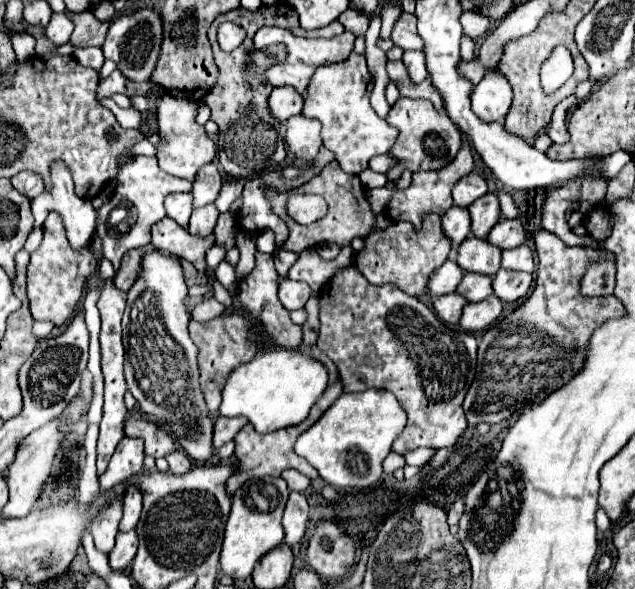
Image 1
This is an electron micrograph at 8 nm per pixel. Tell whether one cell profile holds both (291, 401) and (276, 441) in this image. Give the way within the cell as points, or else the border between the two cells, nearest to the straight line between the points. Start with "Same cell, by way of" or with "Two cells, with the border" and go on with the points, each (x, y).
Two cells, with the border (248, 423), (251, 423), (255, 430), (261, 434), (296, 426), (305, 420), (309, 412), (312, 411), (316, 401), (320, 399), (328, 386)

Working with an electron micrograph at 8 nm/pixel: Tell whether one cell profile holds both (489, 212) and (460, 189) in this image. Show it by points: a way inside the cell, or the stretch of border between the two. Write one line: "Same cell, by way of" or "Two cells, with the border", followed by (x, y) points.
Two cells, with the border (468, 208), (473, 202), (475, 202), (475, 200), (480, 199), (480, 197), (484, 196), (490, 189)

